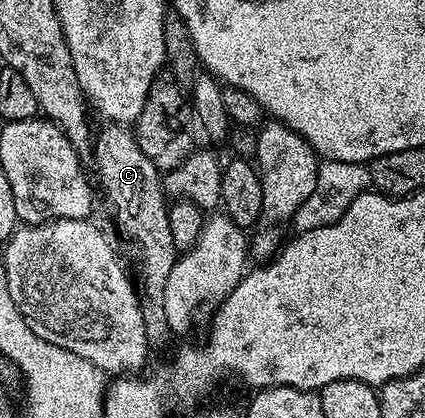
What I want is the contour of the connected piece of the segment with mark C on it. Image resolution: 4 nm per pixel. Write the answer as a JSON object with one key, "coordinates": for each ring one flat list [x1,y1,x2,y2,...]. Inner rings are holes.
{"coordinates":[[103,126,107,128,98,129,97,135,93,140,93,161,95,160,95,172,99,175,99,184,103,187,103,196,107,199,107,208,111,211,111,216,115,219,115,224,119,227,119,232,127,240,132,240,135,243,135,256,139,259,139,280,137,276,137,291,139,293,139,308,143,312,143,321,145,322,145,330,147,331,148,341,152,345,163,344,169,337,169,329,167,326,167,319,165,318,165,282,169,282,169,270,173,270,177,259,177,249,173,242,173,230,169,230,169,214,167,213,169,204,166,197,163,195,163,182,161,179,160,169,155,167,155,164,148,156,144,154,139,145,139,141,135,139,134,135,126,127,123,126]]}

